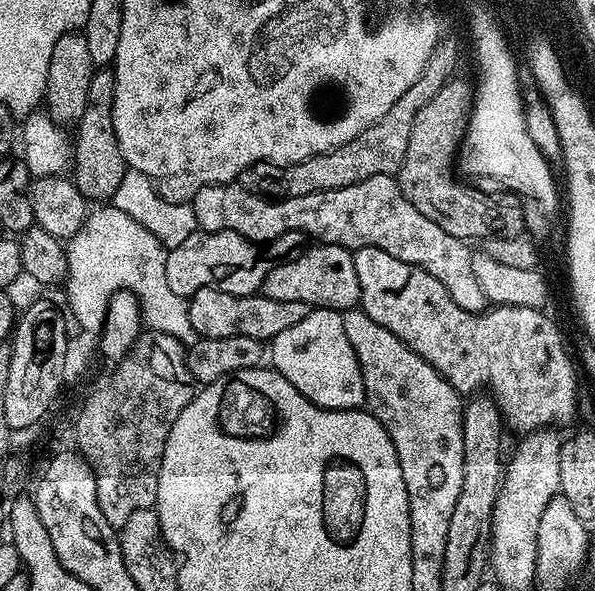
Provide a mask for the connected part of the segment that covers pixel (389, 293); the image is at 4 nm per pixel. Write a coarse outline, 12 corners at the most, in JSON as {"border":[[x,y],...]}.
{"border":[[383,248],[360,309],[520,432],[572,420],[577,374],[545,312],[459,308]]}

